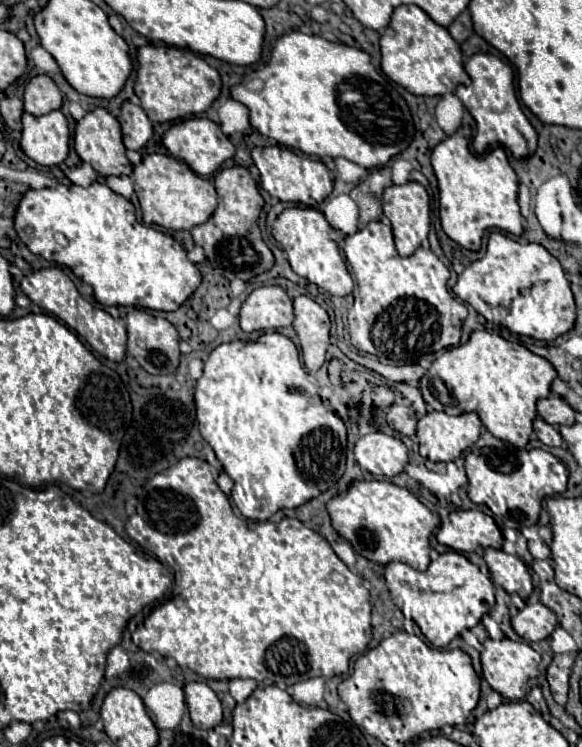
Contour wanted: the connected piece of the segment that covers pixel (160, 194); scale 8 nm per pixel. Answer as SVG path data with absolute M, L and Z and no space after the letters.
M146 156L142 164L133 168L131 177L134 178L134 190L142 208L144 224L158 224L166 230L192 230L194 226L206 222L218 206L214 184L194 174L184 162L172 156Z

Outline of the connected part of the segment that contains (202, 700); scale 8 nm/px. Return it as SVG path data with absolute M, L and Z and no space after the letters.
M188 682L184 686L184 694L194 726L208 730L222 722L222 704L208 684Z

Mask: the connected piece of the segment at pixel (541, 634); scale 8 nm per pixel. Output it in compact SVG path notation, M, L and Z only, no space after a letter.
M540 602L526 604L526 608L512 618L512 628L516 630L516 634L528 642L538 642L548 638L556 626L558 626L558 620L554 612Z

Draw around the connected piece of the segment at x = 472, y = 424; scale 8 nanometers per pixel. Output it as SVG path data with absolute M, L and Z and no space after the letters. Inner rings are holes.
M428 412L418 420L420 454L430 462L452 462L480 436L482 422L478 414L468 412L448 416L446 412Z

